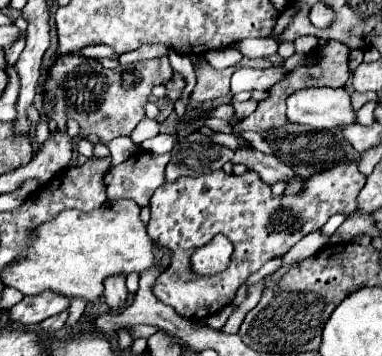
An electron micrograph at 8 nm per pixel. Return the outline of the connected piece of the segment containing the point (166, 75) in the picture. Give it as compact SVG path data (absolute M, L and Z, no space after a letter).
M60 55L54 65L48 71L48 81L44 83L44 95L52 97L52 107L50 101L44 99L44 113L48 121L54 121L56 127L60 131L66 131L66 121L74 119L80 125L80 135L82 137L90 137L96 135L100 139L100 143L108 143L114 137L120 135L130 135L134 131L134 127L144 119L144 107L150 101L150 93L152 87L156 85L166 85L172 77L172 69L168 65L168 57L156 57L150 61L140 61L140 63L130 63L124 67L116 67L116 69L106 69L102 67L102 63L98 59L88 59L84 55Z

